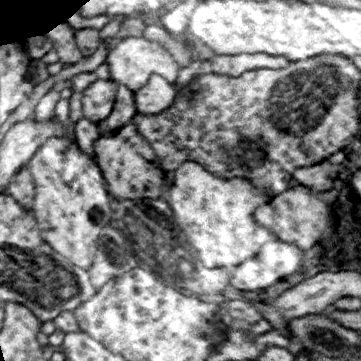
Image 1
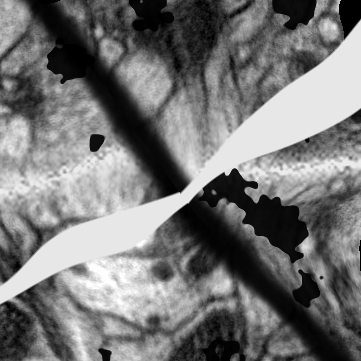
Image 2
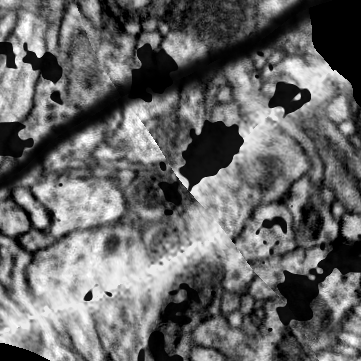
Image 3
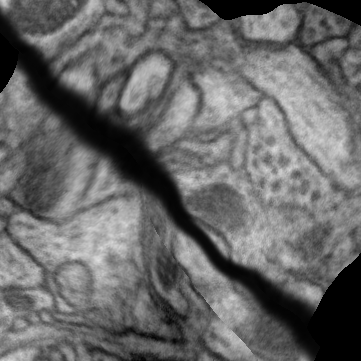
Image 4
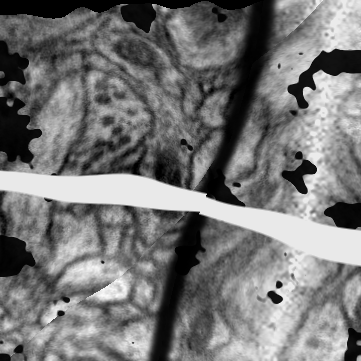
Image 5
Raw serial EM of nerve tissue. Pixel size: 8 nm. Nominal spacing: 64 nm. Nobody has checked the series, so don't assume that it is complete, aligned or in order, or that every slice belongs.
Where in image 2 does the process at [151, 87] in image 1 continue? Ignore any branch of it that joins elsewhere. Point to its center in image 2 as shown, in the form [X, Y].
[13, 136]

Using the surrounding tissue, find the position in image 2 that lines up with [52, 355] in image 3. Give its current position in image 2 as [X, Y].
[44, 360]

